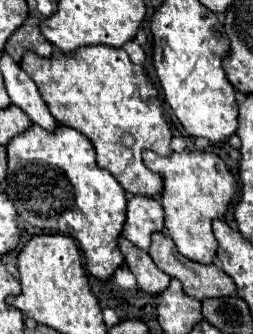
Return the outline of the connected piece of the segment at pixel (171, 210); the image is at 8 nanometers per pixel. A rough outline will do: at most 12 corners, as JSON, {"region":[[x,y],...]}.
{"region":[[144,152],[164,176],[166,234],[212,264],[236,178],[210,152]]}

